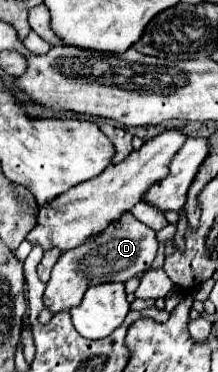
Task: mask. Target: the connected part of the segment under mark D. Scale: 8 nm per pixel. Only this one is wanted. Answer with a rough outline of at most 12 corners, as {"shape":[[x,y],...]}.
{"shape":[[130,212],[52,268],[58,314],[94,284],[126,282],[156,258],[156,232]]}

